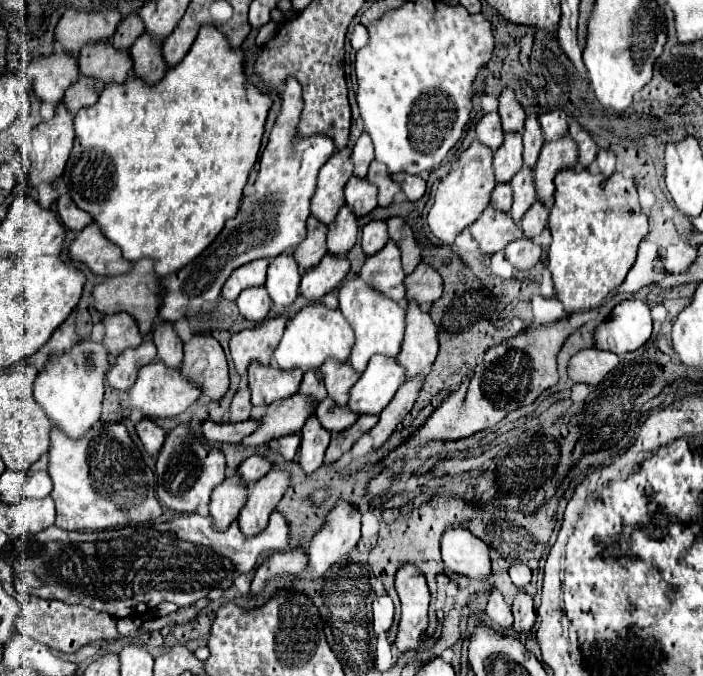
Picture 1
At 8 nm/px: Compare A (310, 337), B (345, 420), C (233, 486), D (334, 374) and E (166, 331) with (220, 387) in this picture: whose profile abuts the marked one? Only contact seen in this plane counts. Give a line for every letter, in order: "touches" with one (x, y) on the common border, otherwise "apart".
A: apart
B: apart
C: apart
D: apart
E: touches (183, 355)

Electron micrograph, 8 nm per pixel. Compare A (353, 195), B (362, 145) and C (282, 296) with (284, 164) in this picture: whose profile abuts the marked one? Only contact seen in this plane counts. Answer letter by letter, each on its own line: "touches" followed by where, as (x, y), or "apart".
A: apart
B: apart
C: touches (280, 253)

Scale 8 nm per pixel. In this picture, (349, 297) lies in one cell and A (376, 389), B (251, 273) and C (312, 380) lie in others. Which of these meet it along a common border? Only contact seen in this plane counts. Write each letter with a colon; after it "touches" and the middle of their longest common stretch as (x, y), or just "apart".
A: touches (373, 356)
B: apart
C: apart

